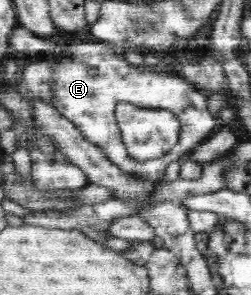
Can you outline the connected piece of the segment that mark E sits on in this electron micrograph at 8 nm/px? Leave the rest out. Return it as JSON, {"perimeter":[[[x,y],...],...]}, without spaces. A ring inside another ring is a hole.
{"perimeter":[[[89,37],[87,42],[81,42],[81,44],[69,44],[65,46],[65,49],[67,50],[67,54],[64,58],[61,58],[55,62],[55,74],[53,74],[53,78],[51,78],[51,89],[53,89],[53,100],[51,100],[51,104],[66,118],[69,119],[80,131],[83,133],[83,136],[85,137],[85,140],[95,144],[95,146],[99,147],[99,149],[103,150],[103,153],[105,153],[105,157],[107,159],[111,160],[113,164],[116,164],[119,169],[123,170],[123,172],[129,173],[135,173],[135,175],[139,175],[141,177],[141,180],[144,180],[146,184],[149,186],[155,185],[159,182],[160,178],[163,178],[165,176],[165,170],[167,170],[167,165],[170,162],[173,162],[173,160],[181,160],[187,152],[193,152],[200,144],[203,142],[203,140],[206,140],[213,134],[213,128],[217,128],[217,126],[220,125],[220,121],[213,117],[211,115],[211,112],[207,109],[207,95],[205,95],[204,91],[201,91],[194,87],[194,84],[191,84],[190,82],[187,82],[184,77],[179,72],[169,73],[169,72],[137,72],[137,66],[129,64],[123,56],[125,56],[125,48],[129,50],[128,46],[123,46],[123,48],[113,48],[111,46],[111,42],[105,42],[98,39],[94,39],[92,37]],[[118,102],[129,102],[131,104],[135,104],[138,107],[143,108],[164,108],[165,110],[170,110],[177,116],[177,118],[180,120],[180,139],[177,141],[177,144],[173,146],[173,148],[168,152],[167,155],[161,156],[161,158],[152,158],[149,160],[149,163],[141,164],[139,162],[136,162],[135,159],[129,157],[127,154],[127,149],[125,148],[125,143],[122,141],[122,134],[119,130],[119,123],[117,122],[116,116],[114,115],[115,107]]]}

